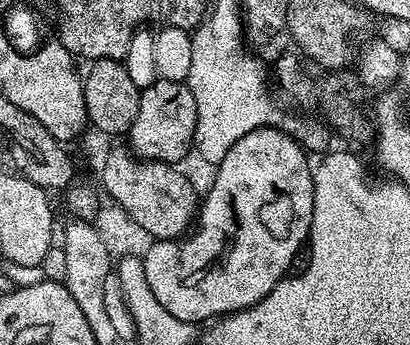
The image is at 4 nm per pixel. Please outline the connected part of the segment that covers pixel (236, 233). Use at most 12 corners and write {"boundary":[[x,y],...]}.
{"boundary":[[284,130],[216,163],[192,233],[143,254],[194,324],[259,304],[313,219]]}

